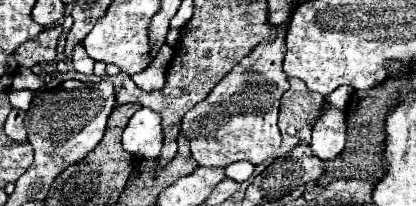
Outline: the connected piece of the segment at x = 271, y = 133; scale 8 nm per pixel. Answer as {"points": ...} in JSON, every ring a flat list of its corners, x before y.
{"points":[[282,24,276,28,274,38,254,46,254,50,182,118,182,134,190,140,192,157,199,166,226,168,242,160,258,166,280,148,282,136,276,120,280,98,288,90,288,76,282,70,286,30,288,24]]}

